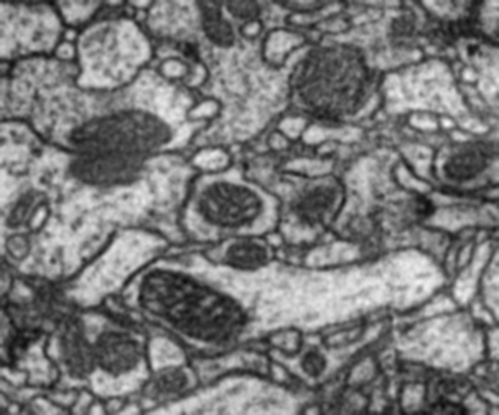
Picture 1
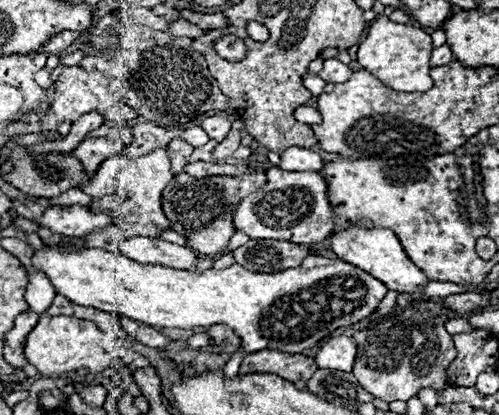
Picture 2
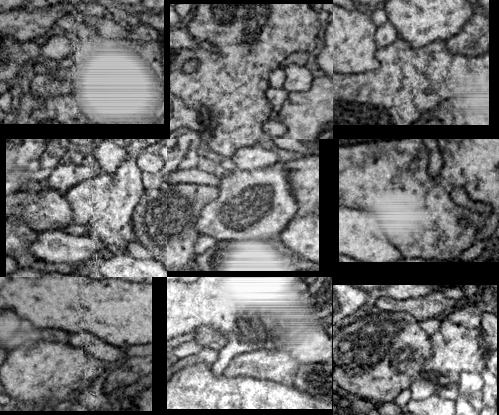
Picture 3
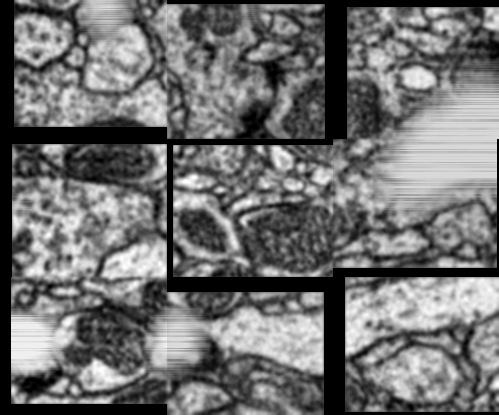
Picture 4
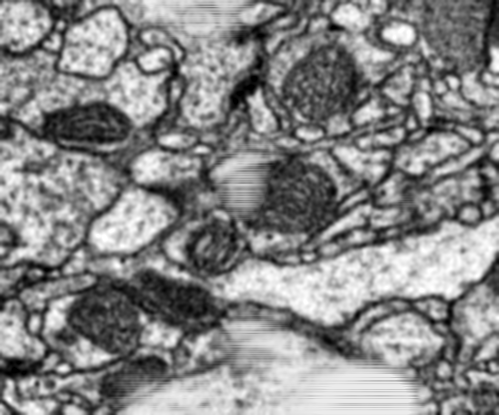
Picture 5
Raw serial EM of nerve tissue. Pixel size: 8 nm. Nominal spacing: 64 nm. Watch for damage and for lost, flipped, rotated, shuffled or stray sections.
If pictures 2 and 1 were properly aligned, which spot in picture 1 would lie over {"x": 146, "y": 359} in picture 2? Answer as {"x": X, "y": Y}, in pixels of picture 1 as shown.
{"x": 360, "y": 357}

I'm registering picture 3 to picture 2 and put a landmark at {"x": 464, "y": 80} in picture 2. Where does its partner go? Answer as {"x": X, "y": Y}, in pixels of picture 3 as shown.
{"x": 410, "y": 57}

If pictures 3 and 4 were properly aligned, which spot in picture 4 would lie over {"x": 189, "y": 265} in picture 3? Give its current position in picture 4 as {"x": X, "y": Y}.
{"x": 253, "y": 297}

